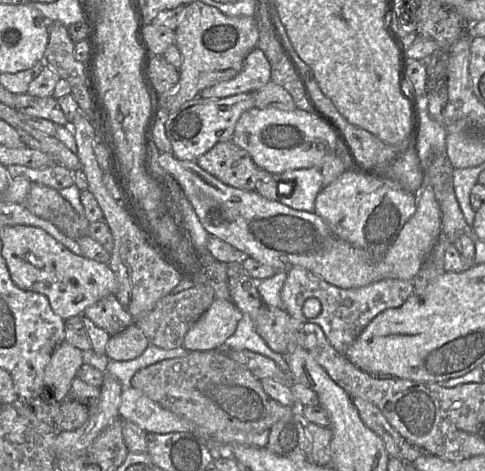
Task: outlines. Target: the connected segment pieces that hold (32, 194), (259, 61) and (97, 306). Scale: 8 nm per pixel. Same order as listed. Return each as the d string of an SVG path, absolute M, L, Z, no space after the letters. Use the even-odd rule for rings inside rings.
M32 183L23 204L31 213L50 222L68 238L77 240L87 235L90 222L58 190Z
M255 48L246 57L243 68L234 78L204 89L197 97L220 99L235 94L251 93L262 88L270 80L270 64L264 53Z
M109 294L86 308L84 314L110 335L117 334L134 324L131 315L114 294Z

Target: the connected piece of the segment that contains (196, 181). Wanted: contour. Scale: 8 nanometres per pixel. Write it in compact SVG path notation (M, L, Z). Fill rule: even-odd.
M160 153L158 163L164 170L162 172L169 174L178 182L200 223L210 236L218 237L277 271L300 266L343 289L358 288L388 278L413 280L442 231L441 208L433 188L425 184L425 177L421 191L414 194L416 196L415 213L402 227L385 257L382 260L374 260L366 250L334 235L325 221L314 212L294 210L278 201L267 200L256 191L244 191L228 186L201 169L196 161L179 160L172 154Z

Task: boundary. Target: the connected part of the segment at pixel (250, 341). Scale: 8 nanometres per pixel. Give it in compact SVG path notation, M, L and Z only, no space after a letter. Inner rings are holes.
M246 314L241 315L235 332L221 347L214 350L220 350L225 353L232 350L249 350L256 352L275 361L279 368L286 374L291 374L286 356L275 352L267 345L265 340L255 330L251 318Z

